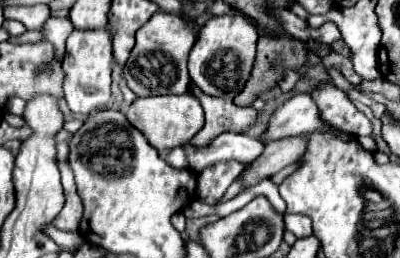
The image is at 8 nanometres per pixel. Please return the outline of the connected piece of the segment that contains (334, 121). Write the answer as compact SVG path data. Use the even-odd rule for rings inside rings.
M329 81L317 83L317 87L311 91L311 97L319 107L319 117L329 127L343 131L351 137L373 133L371 121L361 111L357 111L345 91L333 87Z

